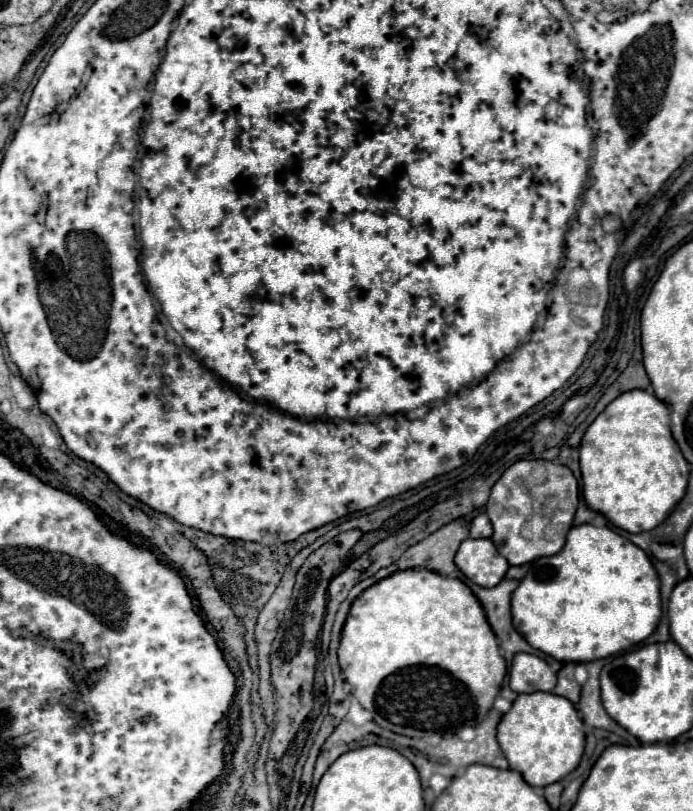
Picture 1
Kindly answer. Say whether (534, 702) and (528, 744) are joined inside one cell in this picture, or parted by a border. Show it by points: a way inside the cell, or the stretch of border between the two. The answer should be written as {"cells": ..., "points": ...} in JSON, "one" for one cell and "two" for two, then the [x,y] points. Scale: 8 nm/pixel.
{"cells":"one","points":[[525,712],[538,727]]}

